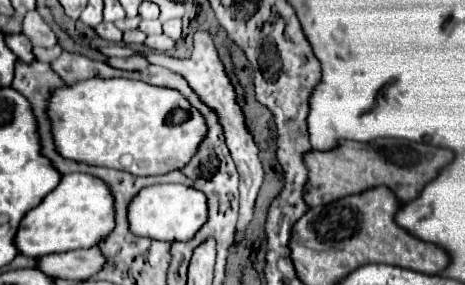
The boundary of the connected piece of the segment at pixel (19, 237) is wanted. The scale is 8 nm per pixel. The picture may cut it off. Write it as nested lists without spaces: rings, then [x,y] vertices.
[[[70,173],[62,177],[60,185],[48,193],[36,209],[26,213],[16,233],[16,247],[28,257],[88,249],[100,245],[114,227],[114,201],[112,193],[108,193],[108,185],[90,173]]]

